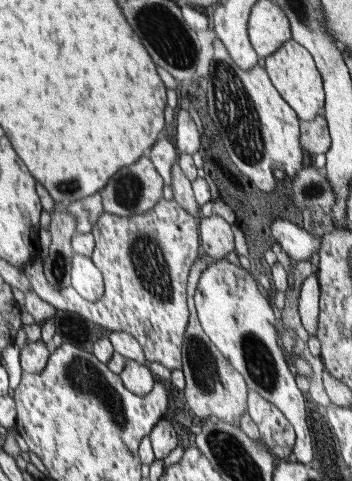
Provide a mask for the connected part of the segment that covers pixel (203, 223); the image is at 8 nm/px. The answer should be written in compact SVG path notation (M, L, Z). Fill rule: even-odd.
M217 214L199 218L199 240L203 244L205 256L213 260L221 260L225 254L235 250L229 222Z

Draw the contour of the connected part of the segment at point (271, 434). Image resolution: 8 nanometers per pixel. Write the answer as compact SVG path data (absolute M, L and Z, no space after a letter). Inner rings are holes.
M247 388L247 412L251 420L257 426L259 440L269 448L271 454L275 454L279 460L287 460L291 454L293 444L293 430L291 422L283 416L283 412L271 404L267 398L259 396L259 392L253 392Z

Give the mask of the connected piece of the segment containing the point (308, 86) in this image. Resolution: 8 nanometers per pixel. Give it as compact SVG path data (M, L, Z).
M289 38L287 42L281 44L281 48L277 52L263 58L261 66L265 68L265 72L269 72L271 84L275 84L275 88L279 88L283 100L299 114L301 120L313 120L319 112L323 112L323 108L325 108L323 78L315 66L311 52L307 52L303 46L299 46L297 42L293 42Z

